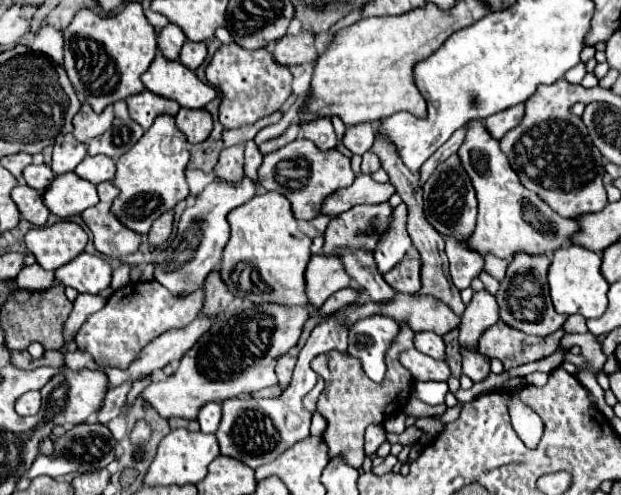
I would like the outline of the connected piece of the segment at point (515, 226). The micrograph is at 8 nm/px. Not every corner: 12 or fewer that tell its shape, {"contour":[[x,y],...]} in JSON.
{"contour":[[482,121],[458,155],[478,197],[468,245],[512,261],[580,231],[520,183]]}

